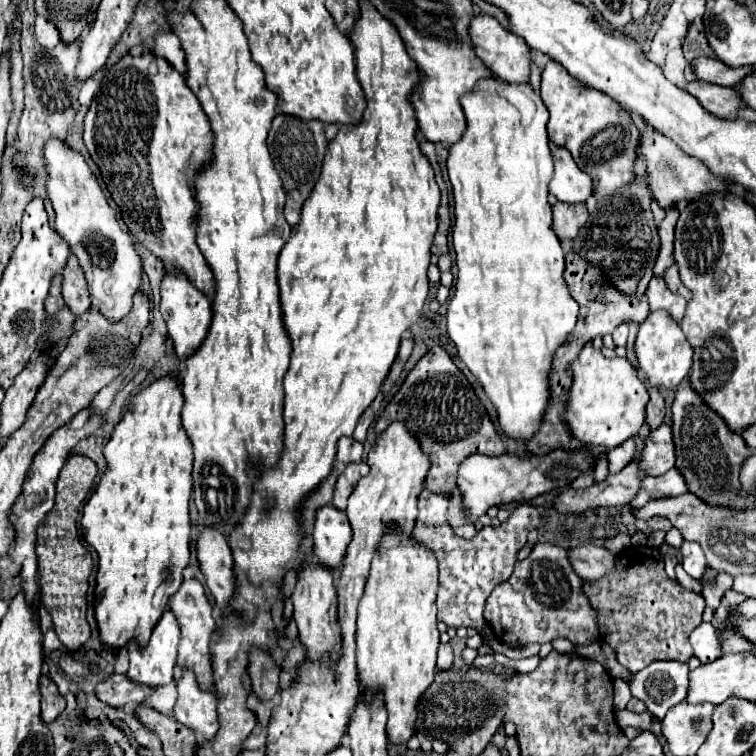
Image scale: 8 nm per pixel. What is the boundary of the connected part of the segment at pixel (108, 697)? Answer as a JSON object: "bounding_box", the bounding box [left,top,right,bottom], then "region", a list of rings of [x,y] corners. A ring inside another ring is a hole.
{"bounding_box":[96,674,156,706],"region":[[[112,674],[102,684],[96,686],[96,694],[102,702],[110,706],[130,706],[142,704],[156,688],[144,688],[142,684],[132,684],[126,674]]]}

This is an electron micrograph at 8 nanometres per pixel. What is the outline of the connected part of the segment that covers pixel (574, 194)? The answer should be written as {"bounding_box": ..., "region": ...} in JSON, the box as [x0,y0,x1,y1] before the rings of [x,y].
{"bounding_box":[550,146,592,204],"region":[[[552,146],[554,158],[554,176],[550,180],[550,194],[554,194],[560,202],[566,204],[584,204],[592,192],[592,178],[578,168],[572,160],[572,154],[566,148]]]}

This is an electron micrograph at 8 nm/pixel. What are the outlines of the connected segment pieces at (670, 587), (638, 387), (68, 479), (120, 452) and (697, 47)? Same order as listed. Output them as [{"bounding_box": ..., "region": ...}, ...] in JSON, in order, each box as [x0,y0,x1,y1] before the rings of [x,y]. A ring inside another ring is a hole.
[{"bounding_box":[584,546,706,674],"region":[[[630,546],[622,550],[616,570],[600,580],[584,582],[584,592],[598,612],[602,640],[616,650],[618,662],[632,674],[654,660],[690,660],[692,648],[688,636],[702,622],[706,604],[702,594],[670,582],[664,572],[664,558],[656,548]],[[624,598],[628,598],[630,604],[624,604]]]},{"bounding_box":[564,342,648,450],"region":[[[588,342],[570,368],[574,374],[574,384],[568,408],[564,412],[564,420],[572,436],[578,438],[582,444],[606,450],[616,448],[624,440],[636,436],[646,420],[644,408],[648,404],[648,390],[646,384],[638,378],[638,370],[630,364],[630,360],[608,360]]]},{"bounding_box":[36,454,98,652],"region":[[[72,454],[56,480],[54,508],[48,512],[48,516],[44,518],[44,522],[36,532],[36,556],[40,570],[42,604],[52,616],[54,630],[60,642],[72,652],[76,652],[76,648],[82,648],[90,640],[90,626],[86,620],[86,608],[88,608],[86,592],[94,562],[86,546],[78,538],[76,522],[80,518],[80,508],[84,506],[84,500],[92,490],[96,474],[98,468],[88,456]]]},{"bounding_box":[82,374,192,650],"region":[[[168,374],[156,378],[142,388],[130,402],[128,410],[114,426],[104,456],[108,468],[100,478],[98,488],[90,496],[82,514],[84,540],[96,548],[100,556],[96,576],[96,620],[104,644],[120,650],[136,640],[148,644],[152,628],[168,608],[168,600],[182,584],[182,572],[190,562],[190,514],[188,502],[192,496],[192,442],[182,428],[180,410],[184,396],[178,378]]]},{"bounding_box":[684,18,714,64],"region":[[[696,18],[696,20],[690,24],[690,30],[688,30],[688,34],[686,34],[684,58],[688,60],[688,64],[692,64],[692,60],[696,60],[696,58],[700,58],[700,56],[712,58],[714,52],[712,52],[712,48],[708,46],[708,40],[706,40],[706,36],[704,36],[702,20]]]}]

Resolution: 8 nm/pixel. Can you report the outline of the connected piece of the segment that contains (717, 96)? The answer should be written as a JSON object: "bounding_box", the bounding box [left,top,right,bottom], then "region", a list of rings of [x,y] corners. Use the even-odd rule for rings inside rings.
{"bounding_box":[686,80,742,118],"region":[[[702,80],[690,82],[686,90],[700,100],[700,104],[718,118],[738,118],[738,110],[742,108],[742,98],[734,88],[724,88],[716,84],[708,84]]]}

